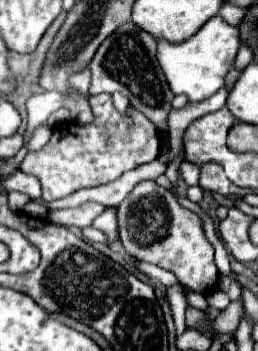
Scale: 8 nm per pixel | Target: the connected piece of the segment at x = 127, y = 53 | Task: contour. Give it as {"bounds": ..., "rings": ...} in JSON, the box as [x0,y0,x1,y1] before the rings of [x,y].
{"bounds":[89,22,173,134],"rings":[[[125,22],[115,30],[115,34],[107,36],[99,50],[95,52],[95,58],[89,62],[91,68],[91,94],[101,92],[121,92],[129,98],[131,106],[141,110],[159,132],[167,134],[167,118],[171,112],[171,100],[173,92],[167,86],[167,80],[163,76],[163,70],[159,68],[157,56],[155,56],[155,38],[141,30],[135,22]]]}

